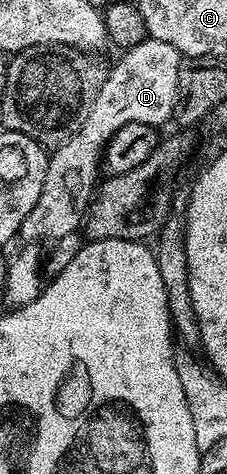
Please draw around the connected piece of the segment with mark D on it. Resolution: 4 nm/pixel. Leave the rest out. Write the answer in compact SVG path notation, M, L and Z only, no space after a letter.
M147 39L136 47L125 50L122 57L114 66L109 66L106 74L106 82L100 87L96 101L92 104L88 117L72 139L68 139L66 144L59 145L49 154L47 171L44 175L43 191L36 201L32 211L28 212L28 217L24 219L23 225L19 227L17 236L26 240L26 243L36 243L32 241L46 241L46 243L56 242L61 236L68 232L79 231L84 221L84 214L90 207L90 202L100 184L100 166L102 155L106 151L106 145L116 135L120 127L128 123L144 123L155 127L162 127L162 124L173 118L176 107L176 87L180 79L180 67L183 63L183 56L172 47L172 43L160 43L153 39Z

